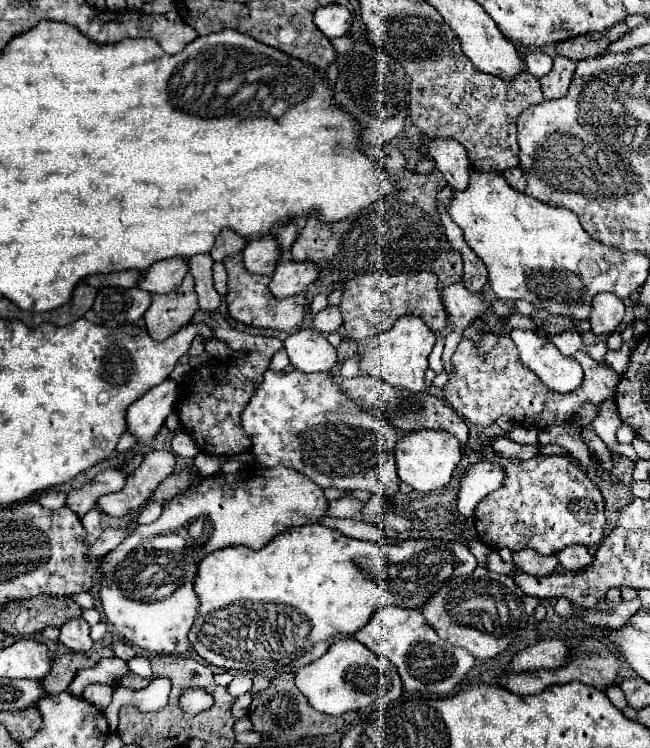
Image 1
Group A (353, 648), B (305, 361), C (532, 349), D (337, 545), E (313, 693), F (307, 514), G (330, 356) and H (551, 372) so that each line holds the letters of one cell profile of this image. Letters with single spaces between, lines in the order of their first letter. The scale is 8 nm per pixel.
A E
B G
C H
D
F

